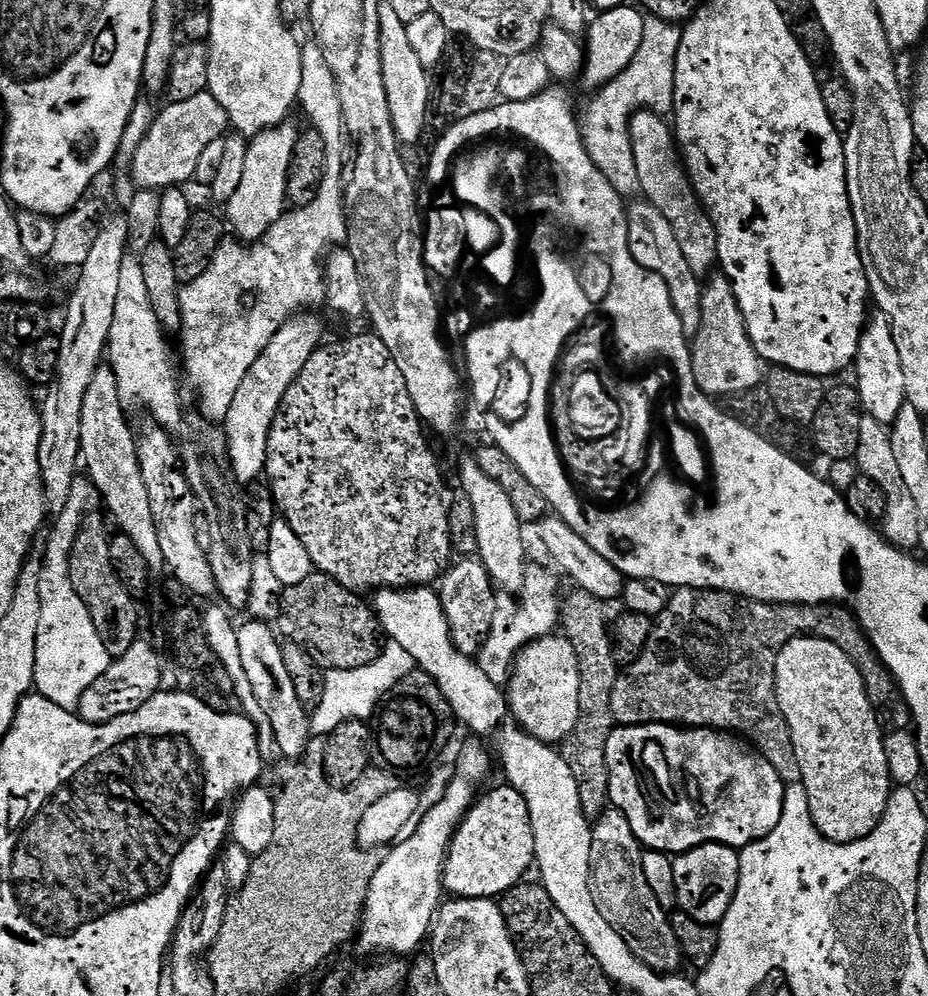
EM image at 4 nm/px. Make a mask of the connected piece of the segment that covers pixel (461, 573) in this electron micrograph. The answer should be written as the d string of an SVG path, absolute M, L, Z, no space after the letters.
M472 558L472 560L462 561L461 564L455 564L453 563L443 573L442 579L439 581L440 605L446 614L446 622L452 631L452 641L456 649L463 656L475 657L491 632L492 625L497 623L497 593L494 591L494 585L488 576L486 566L480 559Z

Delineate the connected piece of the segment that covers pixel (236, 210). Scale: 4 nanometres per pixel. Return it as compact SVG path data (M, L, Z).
M292 122L279 124L251 137L246 150L246 167L242 169L242 183L234 190L234 198L226 205L226 224L244 242L259 242L286 211L288 200L288 171L294 154L298 128Z

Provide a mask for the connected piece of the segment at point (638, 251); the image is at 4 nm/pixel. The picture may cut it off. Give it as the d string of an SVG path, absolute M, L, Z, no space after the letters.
M639 203L626 208L626 216L628 212L626 235L630 254L634 258L634 262L638 262L638 266L658 274L658 278L662 278L662 282L666 282L666 290L670 290L670 302L674 302L674 310L678 314L678 318L682 318L684 335L689 338L695 337L700 328L701 277L696 276L694 270L690 270L690 262L686 262L686 257L682 254L682 246L678 246L670 222L666 222L666 218L662 218L662 214L658 214L658 210L654 210L652 204Z

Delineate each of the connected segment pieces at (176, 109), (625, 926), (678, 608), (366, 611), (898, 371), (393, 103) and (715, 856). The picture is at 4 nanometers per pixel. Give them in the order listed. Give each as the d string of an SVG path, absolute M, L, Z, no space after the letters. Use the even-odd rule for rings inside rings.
M209 91L197 94L186 102L165 103L164 109L155 113L155 119L149 126L149 132L145 140L138 146L134 154L133 162L130 165L130 179L137 189L140 190L167 190L177 186L184 186L184 183L191 181L198 168L198 160L205 153L206 146L215 139L223 137L229 131L230 125L226 110L218 106L218 98L214 98Z
M608 810L608 813L600 821L591 825L592 845L590 846L590 882L594 902L622 934L626 946L646 966L653 968L656 972L672 974L682 964L680 947L674 938L674 932L670 923L670 916L665 909L660 907L655 895L647 885L643 876L642 862L640 856L642 845L637 840L634 830L630 830L630 822L620 812Z
M676 588L669 595L668 604L660 611L660 615L655 617L652 633L646 642L646 646L640 652L640 656L633 664L627 665L626 670L621 671L616 678L616 685L612 691L612 718L617 725L627 726L629 724L670 724L673 726L683 726L686 728L715 728L729 734L740 734L743 728L748 728L751 724L760 724L763 720L768 720L774 716L774 654L779 652L780 647L786 642L796 640L799 636L817 636L819 640L829 640L838 646L838 650L850 657L856 663L858 670L864 679L864 685L868 691L868 697L873 708L883 710L892 703L897 703L898 689L892 675L888 673L873 651L872 645L864 637L864 631L860 629L856 617L851 615L849 609L844 606L834 604L760 604L757 600L745 600L734 595L732 592L716 592L712 588Z
M314 571L301 583L283 589L278 601L279 635L302 646L322 670L357 670L374 663L382 649L382 629L373 609L356 596L359 595L353 589L343 588L332 577Z
M876 310L867 317L854 361L855 372L854 387L860 394L861 409L878 422L893 424L906 403L906 378L902 374L902 358L898 358L892 324L885 312Z
M387 2L380 5L379 56L382 58L383 89L386 90L386 100L389 103L391 124L394 126L396 139L401 145L410 146L416 143L424 132L428 106L430 98L432 99L432 82L429 82L427 69L422 66L409 43L406 25L402 22L402 18L398 18L398 14L394 14L394 10L390 10Z
M708 843L679 853L673 860L675 903L679 911L709 926L719 925L737 892L740 877L740 856L735 848Z

